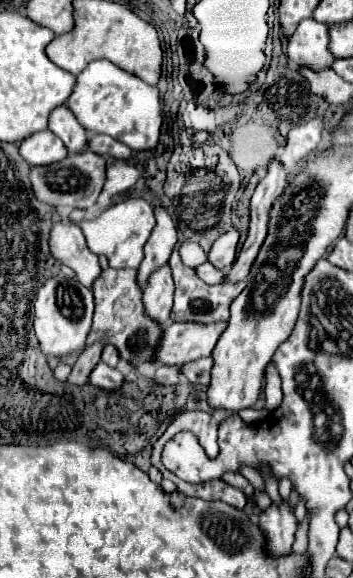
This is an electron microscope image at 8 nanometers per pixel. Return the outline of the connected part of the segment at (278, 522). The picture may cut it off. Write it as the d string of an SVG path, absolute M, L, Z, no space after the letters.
M283 500L281 506L271 504L263 510L259 516L259 528L265 530L265 552L273 552L277 556L291 552L297 522L287 500Z

